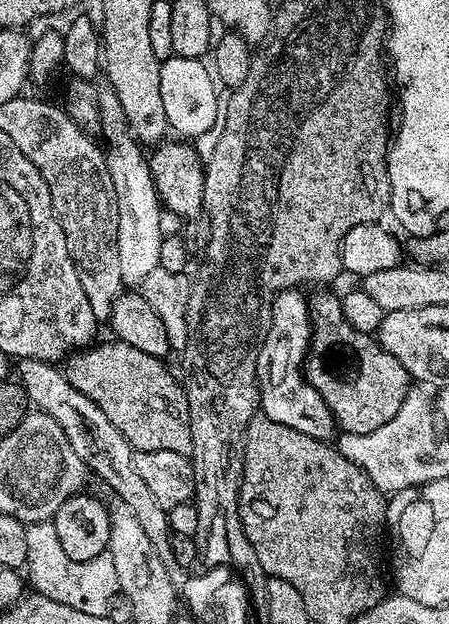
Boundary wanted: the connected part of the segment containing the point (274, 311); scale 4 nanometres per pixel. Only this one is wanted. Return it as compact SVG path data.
M287 289L277 293L271 305L270 340L275 340L265 349L265 364L261 369L261 413L262 416L285 423L310 437L322 438L323 433L336 428L331 408L307 381L305 362L311 348L311 319L309 301L302 297L299 289Z

